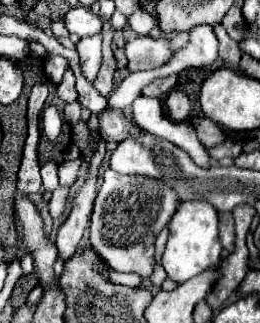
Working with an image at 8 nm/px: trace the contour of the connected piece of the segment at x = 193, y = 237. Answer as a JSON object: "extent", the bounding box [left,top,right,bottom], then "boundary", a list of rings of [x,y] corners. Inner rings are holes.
{"extent":[163,200,223,284],"boundary":[[[191,200],[191,202],[181,202],[177,212],[173,214],[169,222],[169,240],[163,250],[163,268],[169,278],[173,278],[177,284],[201,274],[209,266],[217,264],[223,256],[223,248],[219,244],[219,230],[217,230],[217,212],[213,206],[201,202],[201,200]]]}

